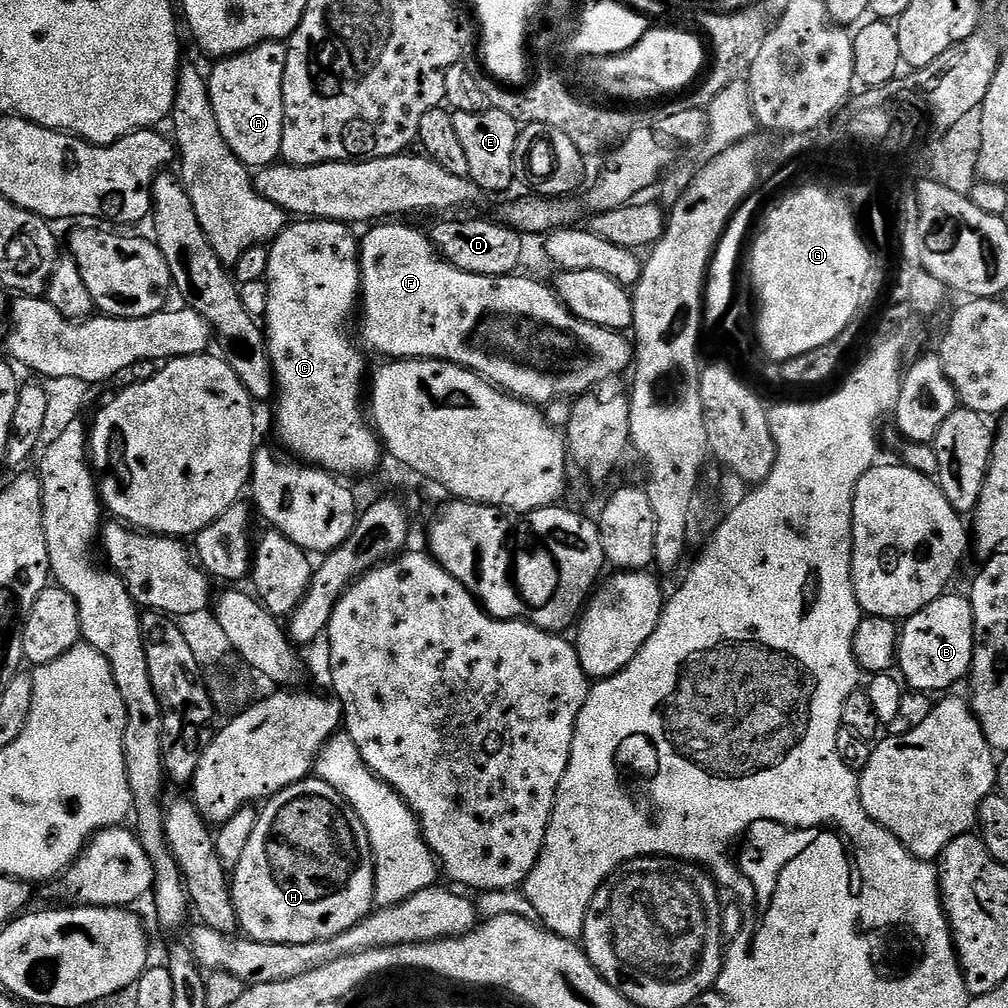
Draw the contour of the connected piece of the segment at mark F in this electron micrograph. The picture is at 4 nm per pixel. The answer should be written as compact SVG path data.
M380 222L369 230L359 241L360 246L360 279L362 281L362 316L364 321L360 324L360 336L365 349L373 348L381 352L384 358L392 360L448 360L463 368L469 368L471 372L477 372L483 380L505 391L517 400L526 400L529 404L547 406L554 400L565 398L579 398L596 390L603 380L616 376L633 367L634 348L631 343L623 340L619 331L611 328L603 328L597 324L591 324L585 320L579 320L576 315L560 300L551 287L539 284L528 276L513 274L510 276L483 276L482 274L466 274L466 270L458 270L450 262L446 262L436 251L427 231L419 232L404 222Z

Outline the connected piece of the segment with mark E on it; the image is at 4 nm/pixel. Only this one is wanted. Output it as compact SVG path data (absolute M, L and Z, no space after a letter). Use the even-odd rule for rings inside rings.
M497 108L484 112L452 112L454 131L458 134L466 162L470 166L467 178L477 185L481 193L504 192L517 179L514 150L518 146L521 124L510 114Z

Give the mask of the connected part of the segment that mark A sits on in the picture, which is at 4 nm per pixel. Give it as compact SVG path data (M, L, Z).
M267 40L249 52L217 59L206 79L210 90L210 106L218 118L218 130L226 138L226 146L250 170L259 170L280 160L282 126L284 125L284 75L287 43Z

